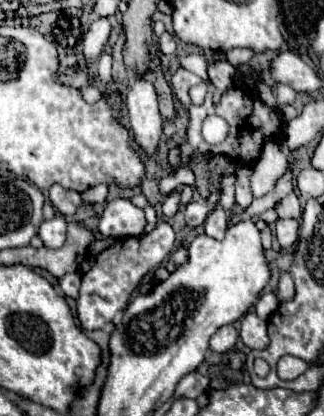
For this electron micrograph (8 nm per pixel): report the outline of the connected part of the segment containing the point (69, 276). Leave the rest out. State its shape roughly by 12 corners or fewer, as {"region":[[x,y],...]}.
{"region":[[66,273],[58,281],[66,297],[76,299],[80,273]]}

